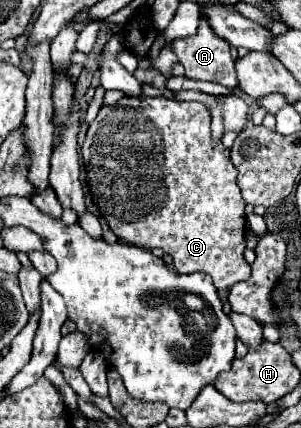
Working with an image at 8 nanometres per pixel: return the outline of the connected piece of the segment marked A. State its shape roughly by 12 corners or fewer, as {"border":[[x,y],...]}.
{"border":[[199,19],[193,37],[165,41],[157,31],[149,57],[169,45],[185,77],[237,87],[231,45]]}

